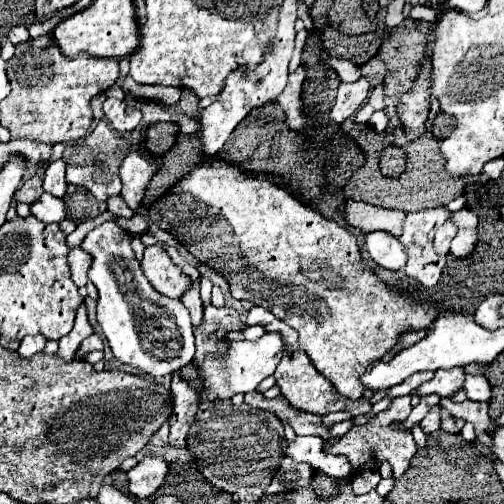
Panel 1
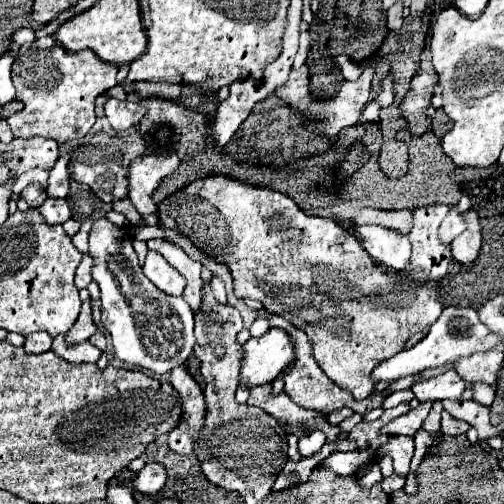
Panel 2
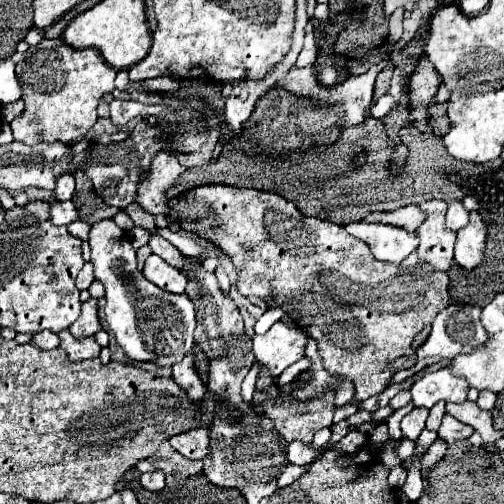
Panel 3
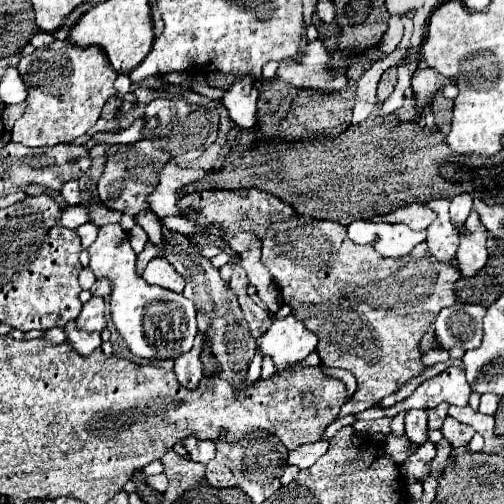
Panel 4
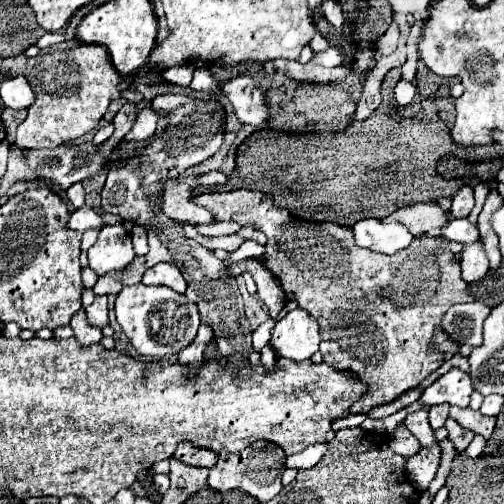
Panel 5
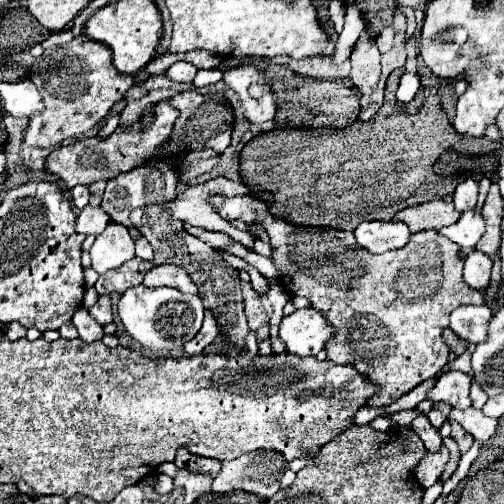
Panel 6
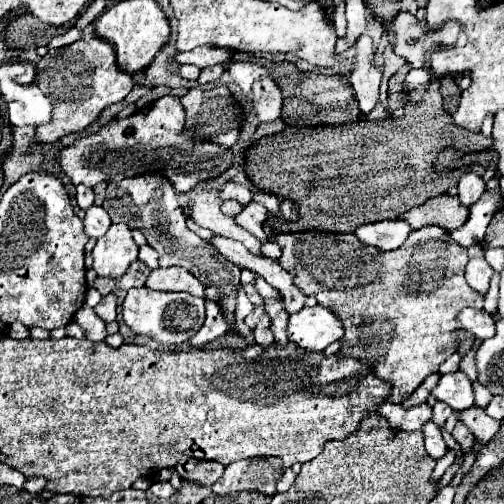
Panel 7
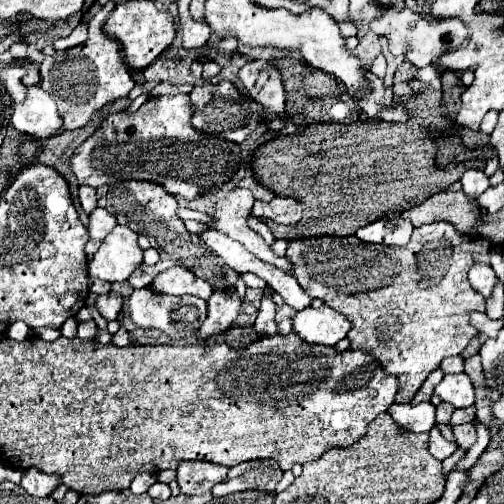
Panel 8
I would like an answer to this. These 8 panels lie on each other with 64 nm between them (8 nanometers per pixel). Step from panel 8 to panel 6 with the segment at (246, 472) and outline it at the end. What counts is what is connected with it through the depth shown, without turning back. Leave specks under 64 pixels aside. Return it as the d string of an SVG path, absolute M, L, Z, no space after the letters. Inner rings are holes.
M256 450L236 460L224 460L220 472L212 480L214 492L244 490L260 498L272 498L280 490L286 460L274 450Z

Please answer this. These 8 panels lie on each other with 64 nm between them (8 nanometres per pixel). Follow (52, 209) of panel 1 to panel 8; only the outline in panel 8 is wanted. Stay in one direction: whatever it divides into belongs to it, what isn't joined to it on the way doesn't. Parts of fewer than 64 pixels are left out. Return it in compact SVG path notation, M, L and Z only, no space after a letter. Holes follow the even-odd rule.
M94 208L90 212L90 224L88 224L88 232L92 240L104 240L104 236L108 236L108 232L116 226L116 220L104 210L104 208Z

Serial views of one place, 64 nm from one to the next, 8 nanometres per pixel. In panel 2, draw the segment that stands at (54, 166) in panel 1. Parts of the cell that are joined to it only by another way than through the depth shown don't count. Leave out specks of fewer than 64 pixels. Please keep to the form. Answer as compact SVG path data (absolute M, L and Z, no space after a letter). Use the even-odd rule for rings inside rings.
M76 147L71 148L71 151L65 153L58 158L56 166L50 170L48 176L48 188L46 194L52 198L64 198L68 194L68 186L70 186L70 176L68 176L68 162L70 154L76 150Z

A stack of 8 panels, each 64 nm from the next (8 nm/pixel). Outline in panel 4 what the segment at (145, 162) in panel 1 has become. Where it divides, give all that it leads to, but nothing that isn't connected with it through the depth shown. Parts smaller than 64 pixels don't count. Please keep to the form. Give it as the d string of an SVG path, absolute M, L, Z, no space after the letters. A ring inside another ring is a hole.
M164 162L158 174L158 184L148 194L148 206L154 214L162 216L180 216L180 210L176 208L178 190L194 180L200 180L206 176L206 170L192 170L192 168L180 168L174 162Z

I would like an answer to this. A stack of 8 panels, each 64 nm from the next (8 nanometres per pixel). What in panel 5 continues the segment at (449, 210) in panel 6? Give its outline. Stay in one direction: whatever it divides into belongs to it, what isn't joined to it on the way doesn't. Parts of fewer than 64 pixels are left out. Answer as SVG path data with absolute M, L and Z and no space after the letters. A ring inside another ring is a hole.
M428 202L428 204L412 204L406 208L400 208L384 220L386 222L400 222L400 224L408 226L408 230L412 234L422 234L422 232L444 226L448 222L448 218L450 216L444 214L436 202Z

